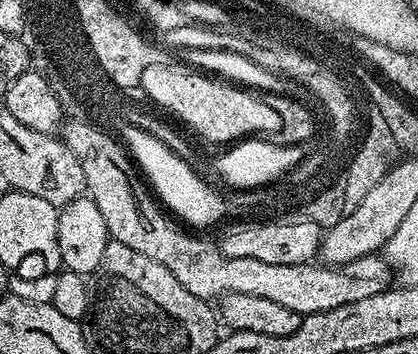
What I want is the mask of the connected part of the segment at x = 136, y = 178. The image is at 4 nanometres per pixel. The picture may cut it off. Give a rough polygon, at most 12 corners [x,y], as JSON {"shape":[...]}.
{"shape":[[63,124],[109,236],[194,297],[251,293],[303,317],[393,286],[349,263],[228,259],[161,206],[123,142]]}

